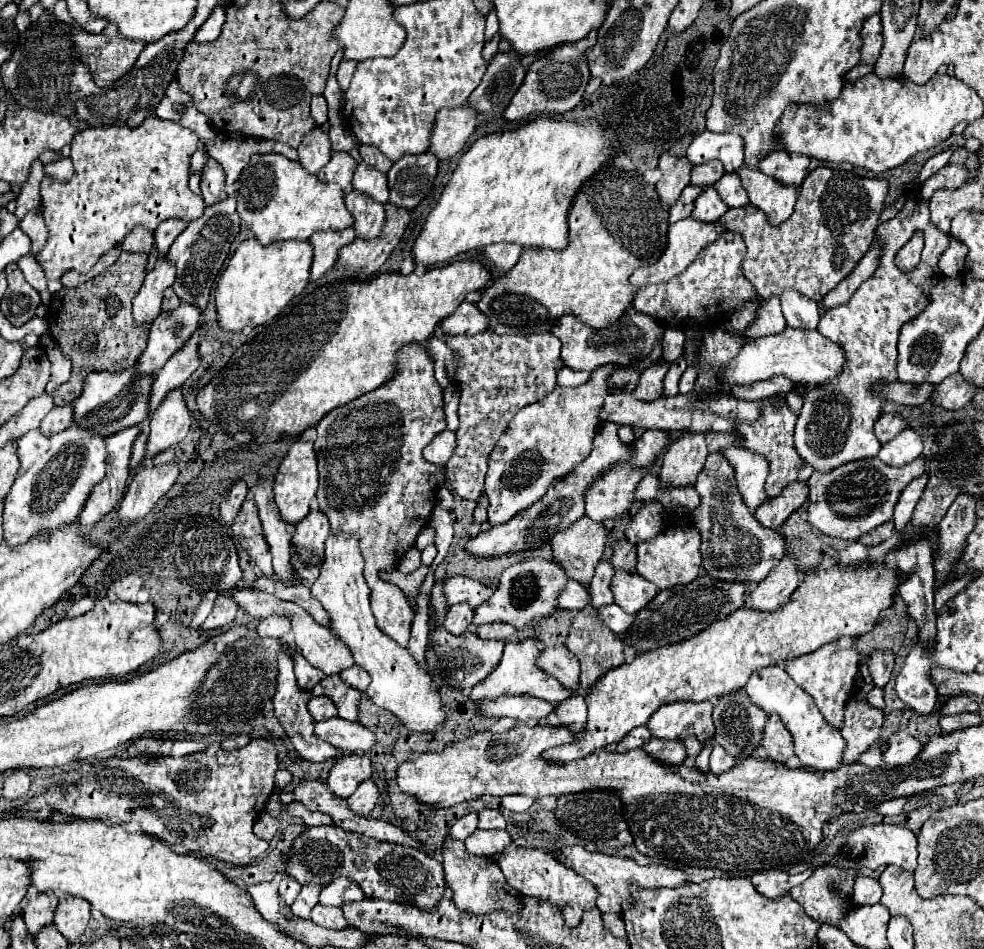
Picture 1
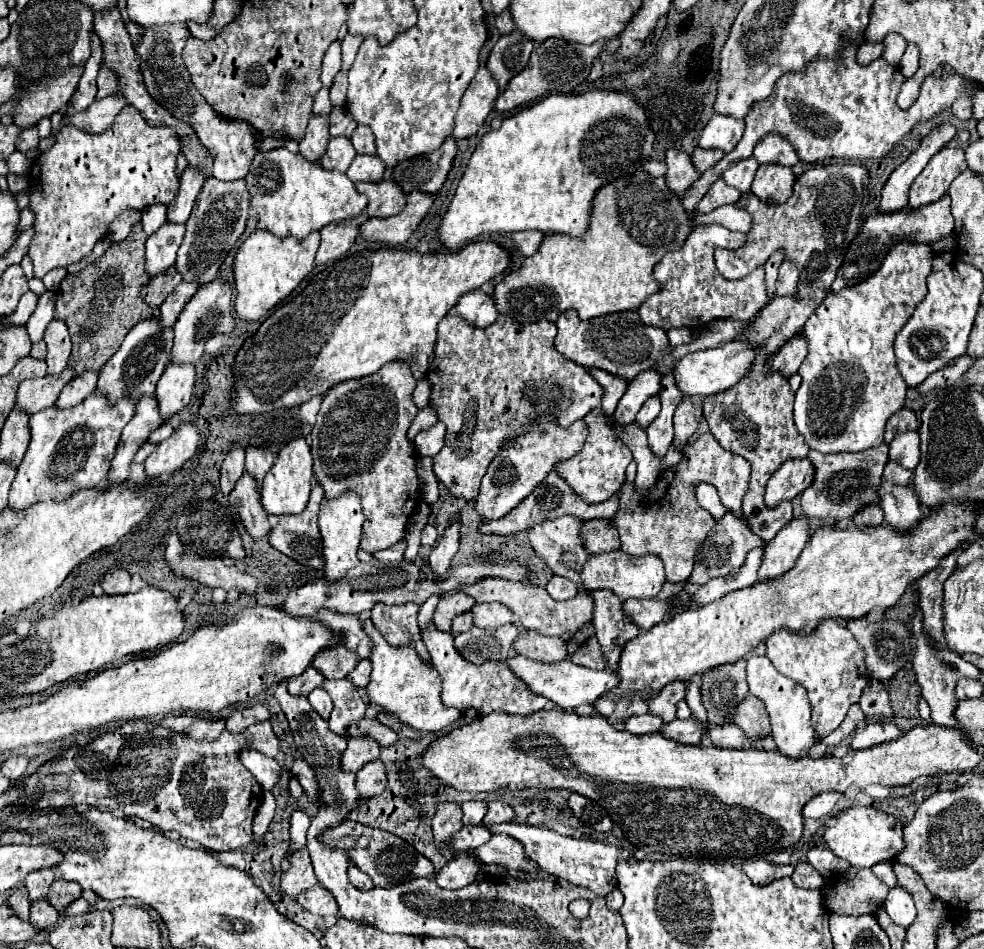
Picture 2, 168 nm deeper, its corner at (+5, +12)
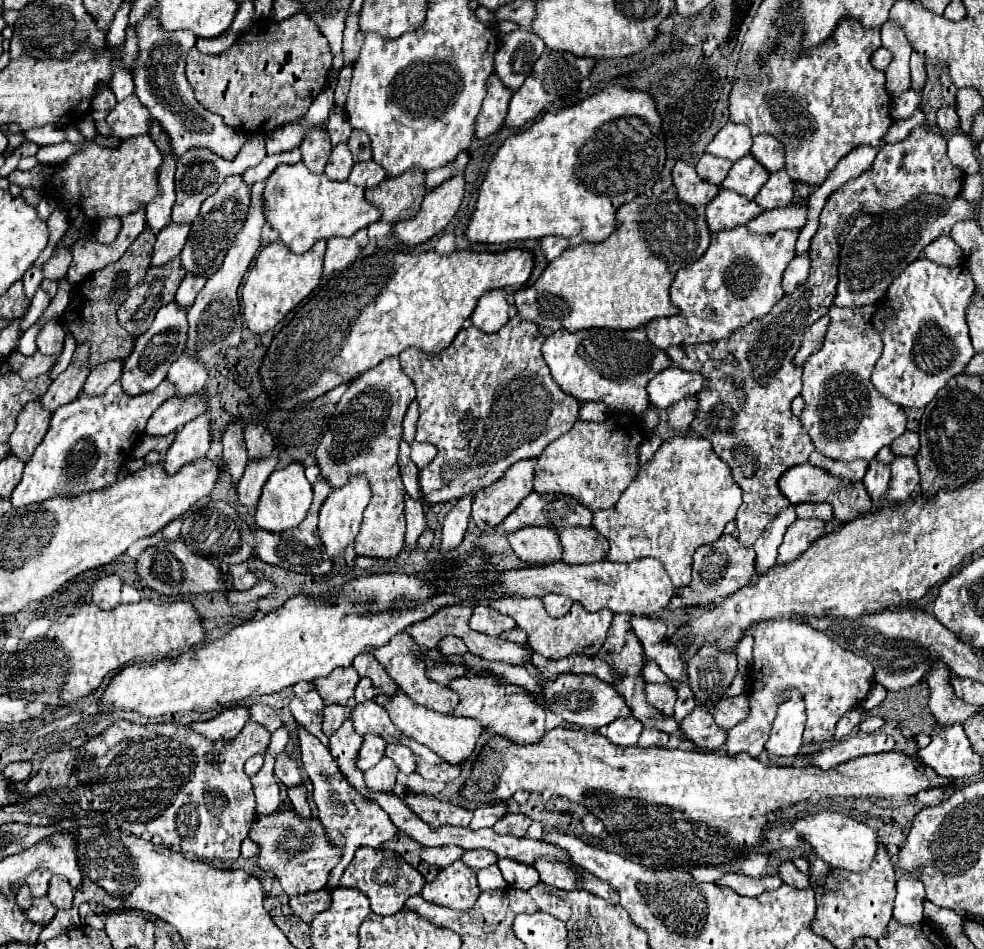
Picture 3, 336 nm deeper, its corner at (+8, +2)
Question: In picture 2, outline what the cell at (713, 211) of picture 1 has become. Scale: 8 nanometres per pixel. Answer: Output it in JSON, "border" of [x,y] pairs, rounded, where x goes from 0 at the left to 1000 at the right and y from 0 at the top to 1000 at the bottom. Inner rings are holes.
{"border":[[[734,188],[728,190],[722,200],[717,202],[717,207],[709,213],[709,219],[707,223],[724,223],[726,219],[730,217],[736,217],[736,215],[746,215],[748,211],[752,209],[752,202],[744,196],[740,196]]]}

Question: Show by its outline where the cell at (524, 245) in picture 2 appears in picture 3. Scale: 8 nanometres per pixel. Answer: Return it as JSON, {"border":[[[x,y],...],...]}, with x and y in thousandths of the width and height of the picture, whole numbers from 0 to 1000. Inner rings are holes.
{"border":[[[564,249],[562,251],[552,251],[550,261],[552,261],[556,274],[562,274],[562,272],[568,270],[568,266],[578,261],[578,253],[576,251],[564,251]]]}

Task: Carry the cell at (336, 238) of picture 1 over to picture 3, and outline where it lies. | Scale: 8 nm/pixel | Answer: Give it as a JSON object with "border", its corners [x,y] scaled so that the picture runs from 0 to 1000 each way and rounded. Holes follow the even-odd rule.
{"border":[[[365,242],[359,251],[336,251],[330,266],[330,289],[353,282],[373,259],[373,242]]]}

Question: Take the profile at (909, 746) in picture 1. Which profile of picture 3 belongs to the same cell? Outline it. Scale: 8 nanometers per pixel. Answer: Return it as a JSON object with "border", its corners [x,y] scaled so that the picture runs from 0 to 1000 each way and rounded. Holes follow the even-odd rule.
{"border":[[[877,773],[877,776],[865,776],[865,778],[851,782],[838,790],[832,790],[826,797],[818,799],[818,803],[822,807],[842,811],[851,805],[857,805],[857,803],[873,799],[873,797],[908,792],[908,790],[910,790],[910,780],[905,776],[901,776],[901,773]]]}

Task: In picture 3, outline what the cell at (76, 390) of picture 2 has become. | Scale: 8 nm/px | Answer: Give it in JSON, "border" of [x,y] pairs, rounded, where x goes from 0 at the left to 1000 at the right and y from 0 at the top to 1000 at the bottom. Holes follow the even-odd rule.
{"border":[[[113,379],[103,386],[97,386],[84,407],[84,413],[88,413],[90,417],[103,415],[107,409],[111,409],[115,403],[119,403],[123,398],[125,384],[127,384],[127,379]]]}

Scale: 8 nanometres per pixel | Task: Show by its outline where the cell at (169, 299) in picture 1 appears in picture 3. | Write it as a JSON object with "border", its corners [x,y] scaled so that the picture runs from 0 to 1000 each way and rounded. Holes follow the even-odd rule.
{"border":[[[182,270],[176,272],[174,276],[170,276],[168,280],[153,280],[153,282],[149,285],[149,291],[147,291],[137,303],[131,306],[129,316],[127,316],[125,322],[119,327],[121,341],[123,341],[135,356],[143,354],[143,352],[153,344],[160,327],[162,327],[164,322],[168,322],[168,320],[172,320],[172,318],[178,316],[178,308],[180,308],[186,291],[188,291],[188,285],[186,285],[186,280],[184,280],[184,272],[182,272]]]}

